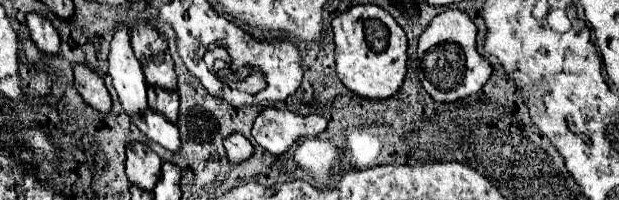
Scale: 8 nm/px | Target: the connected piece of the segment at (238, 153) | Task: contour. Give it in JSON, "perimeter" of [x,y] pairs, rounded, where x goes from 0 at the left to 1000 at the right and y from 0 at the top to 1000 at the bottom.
{"perimeter":[[[373,670],[363,710],[363,750],[367,750],[367,790],[373,820],[396,810],[409,770],[409,730],[393,670]]]}

